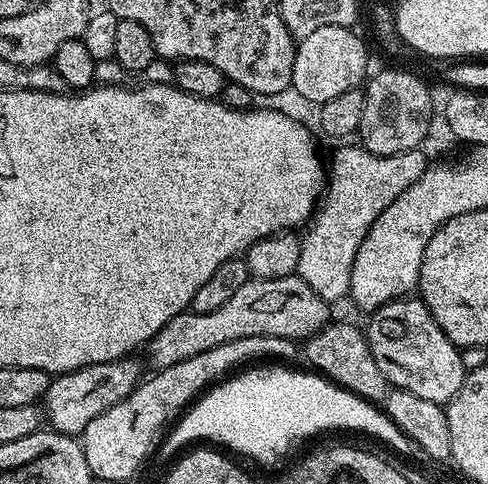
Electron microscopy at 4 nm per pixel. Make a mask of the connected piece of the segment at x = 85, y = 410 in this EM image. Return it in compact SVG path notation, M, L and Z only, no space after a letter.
M125 357L114 363L86 365L77 371L66 371L57 374L49 382L42 400L42 415L47 426L60 435L79 437L84 434L86 425L94 421L106 409L118 405L141 382L140 367L135 358Z

